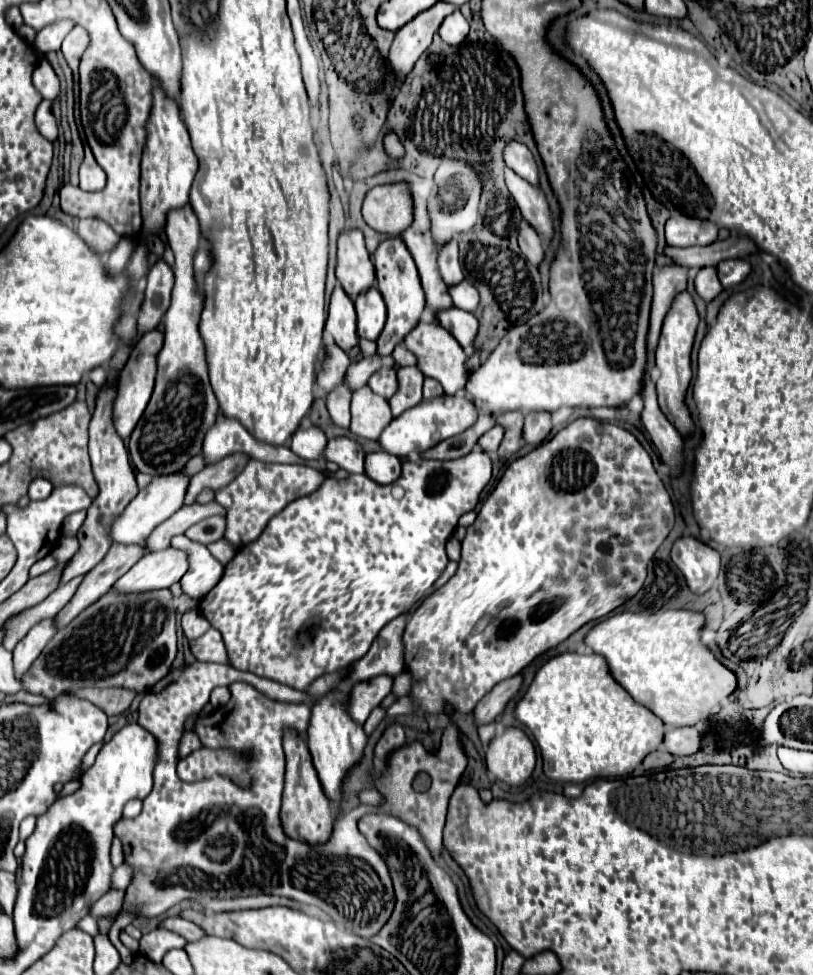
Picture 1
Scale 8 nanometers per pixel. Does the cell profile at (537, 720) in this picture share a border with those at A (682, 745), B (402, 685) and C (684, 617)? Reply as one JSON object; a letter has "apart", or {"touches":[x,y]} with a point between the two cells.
{"A":{"touches":[663,737]},"B":"apart","C":{"touches":[628,691]}}

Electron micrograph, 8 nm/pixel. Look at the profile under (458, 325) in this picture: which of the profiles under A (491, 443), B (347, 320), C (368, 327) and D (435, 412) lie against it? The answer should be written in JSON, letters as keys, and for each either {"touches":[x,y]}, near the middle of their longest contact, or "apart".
{"A":"apart","B":"apart","C":"apart","D":"apart"}

